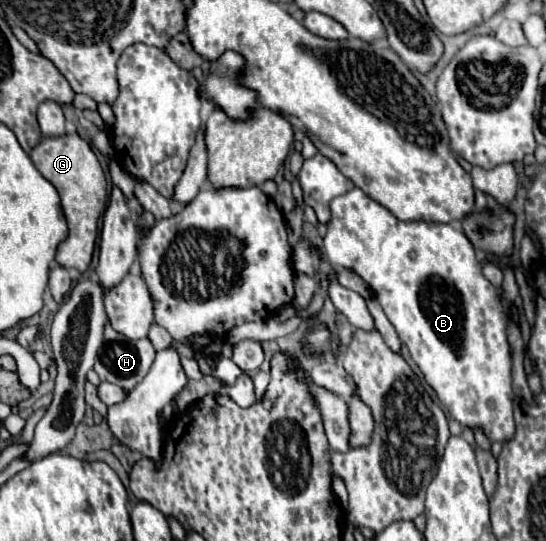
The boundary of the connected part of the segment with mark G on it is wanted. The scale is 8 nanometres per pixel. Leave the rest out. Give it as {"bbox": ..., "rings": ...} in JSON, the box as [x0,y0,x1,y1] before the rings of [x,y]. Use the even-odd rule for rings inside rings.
{"bbox":[31,133,107,271],"rings":[[[77,133],[63,135],[63,137],[43,137],[41,143],[31,151],[31,161],[35,163],[37,171],[57,189],[61,197],[61,207],[67,219],[67,237],[57,247],[55,261],[65,269],[75,267],[77,271],[85,271],[91,263],[95,237],[97,237],[97,221],[105,211],[107,203],[107,183],[103,169],[85,139]]]}

